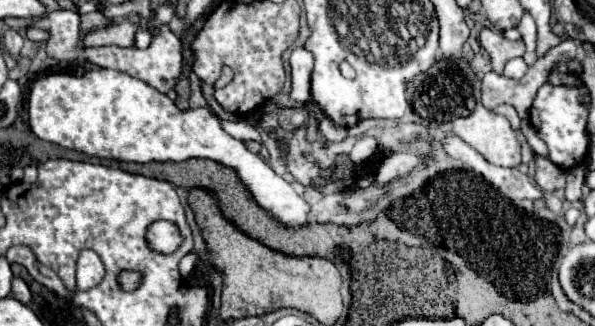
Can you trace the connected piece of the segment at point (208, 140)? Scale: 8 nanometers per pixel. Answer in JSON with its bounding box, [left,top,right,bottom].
[28,68,308,226]

